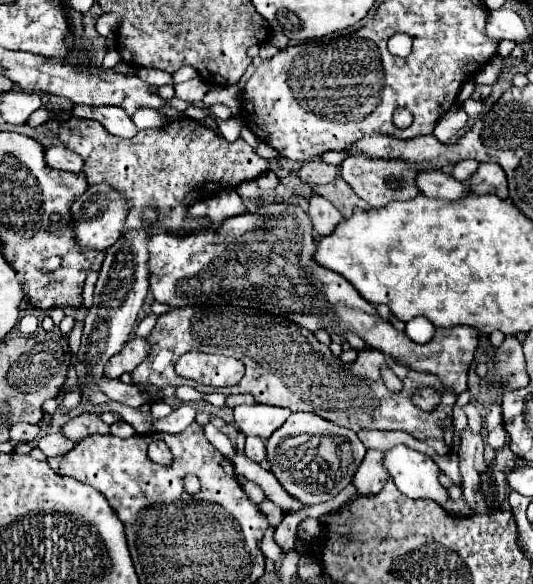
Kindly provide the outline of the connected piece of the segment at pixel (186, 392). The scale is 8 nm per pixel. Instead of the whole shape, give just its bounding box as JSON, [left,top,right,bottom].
[176,386,202,402]

